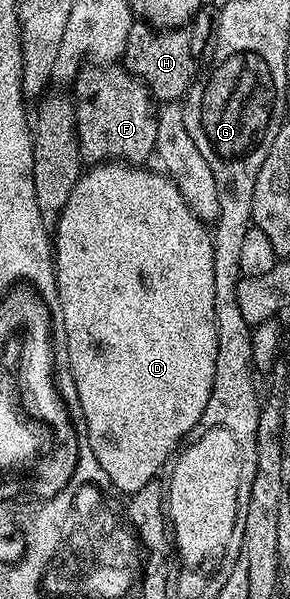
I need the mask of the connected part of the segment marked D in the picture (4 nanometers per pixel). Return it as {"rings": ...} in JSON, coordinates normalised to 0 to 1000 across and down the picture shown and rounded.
{"rings":[[[386,269],[379,272],[345,272],[317,277],[310,282],[290,284],[272,294],[266,309],[252,316],[252,322],[238,329],[238,336],[224,342],[224,349],[207,356],[197,374],[183,382],[183,431],[190,436],[190,467],[197,469],[197,482],[210,496],[210,516],[224,526],[214,529],[210,553],[231,564],[231,606],[228,618],[245,621],[252,636],[266,643],[266,663],[279,663],[279,683],[293,688],[283,711],[293,718],[293,728],[307,736],[307,743],[321,743],[321,763],[334,763],[348,783],[362,783],[362,796],[376,796],[383,813],[393,818],[438,820],[434,823],[462,823],[493,815],[507,806],[524,805],[538,798],[534,793],[548,785],[579,778],[583,768],[607,758],[610,748],[655,728],[672,713],[693,703],[693,696],[707,689],[707,676],[721,676],[721,663],[734,649],[734,629],[741,628],[741,611],[748,609],[748,543],[741,541],[741,457],[734,456],[734,409],[728,407],[731,387],[707,377],[700,367],[683,366],[652,349],[652,342],[638,336],[638,329],[624,326],[610,316],[600,297],[579,295],[572,290],[534,285],[493,285],[490,277],[441,275],[421,269]]]}

